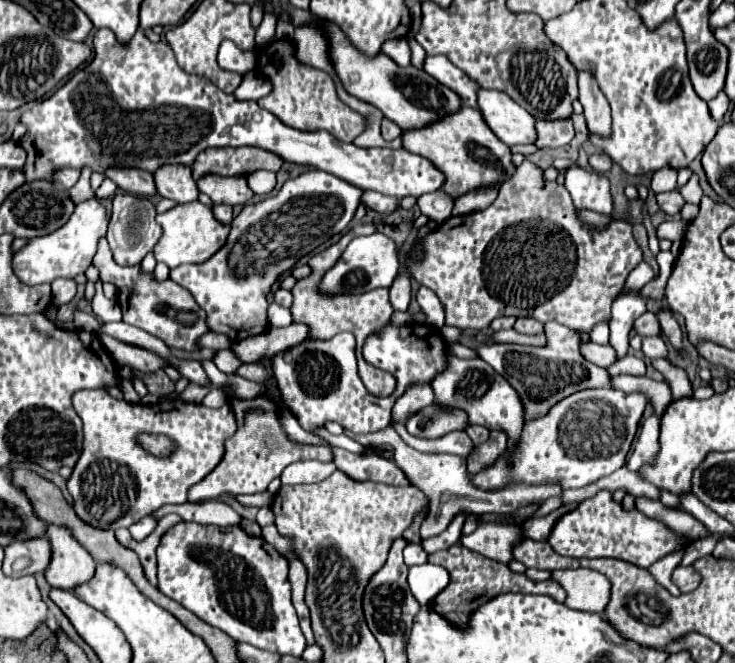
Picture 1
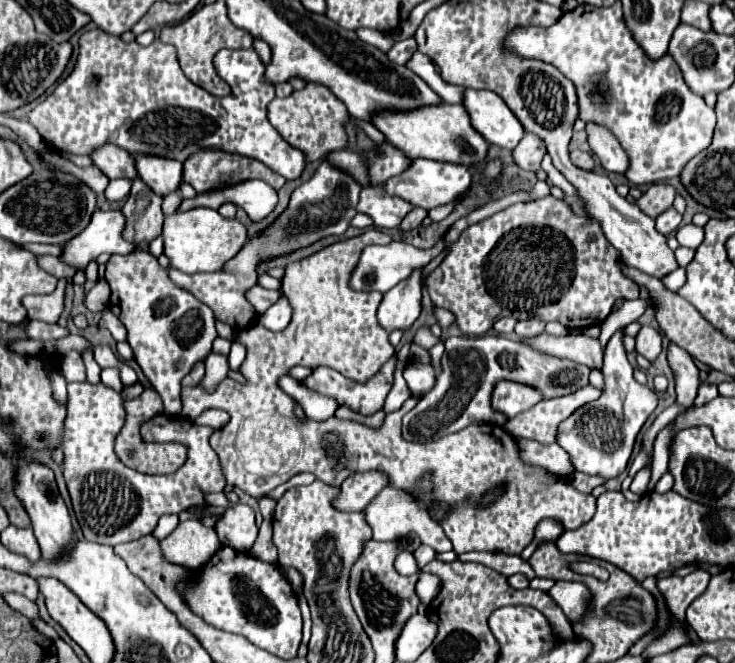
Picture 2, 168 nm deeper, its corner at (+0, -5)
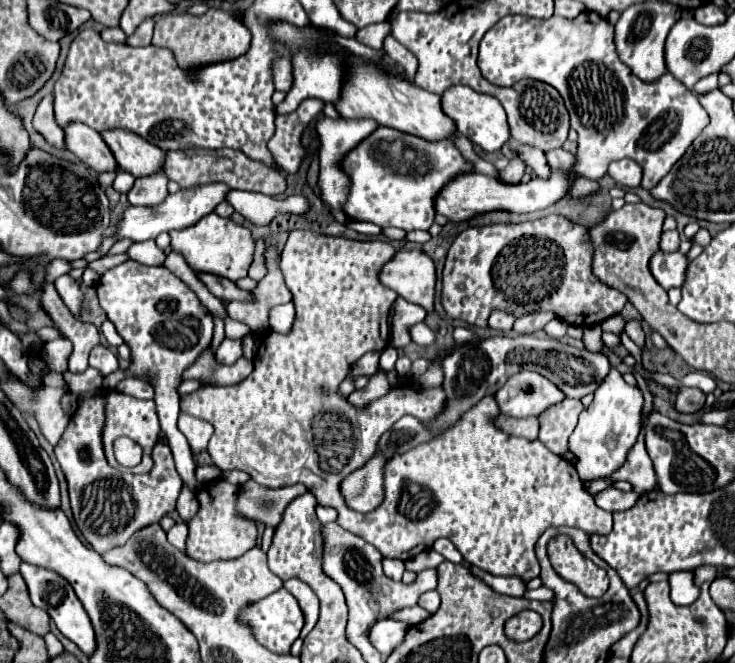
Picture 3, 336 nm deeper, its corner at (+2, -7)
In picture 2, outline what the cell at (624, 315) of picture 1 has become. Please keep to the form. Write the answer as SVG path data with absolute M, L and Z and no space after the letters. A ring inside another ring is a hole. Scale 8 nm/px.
M618 330L604 352L604 366L600 370L604 374L604 390L602 396L590 404L584 404L562 422L558 432L558 444L570 454L576 472L584 472L590 476L604 476L616 478L628 466L636 436L648 416L656 408L656 394L648 388L638 384L632 378L634 368L626 358L626 350L622 346L622 332Z

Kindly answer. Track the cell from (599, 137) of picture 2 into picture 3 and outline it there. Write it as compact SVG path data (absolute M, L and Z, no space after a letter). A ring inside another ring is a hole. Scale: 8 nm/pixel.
M618 160L608 166L608 176L620 186L636 188L636 186L640 186L642 168L632 160Z

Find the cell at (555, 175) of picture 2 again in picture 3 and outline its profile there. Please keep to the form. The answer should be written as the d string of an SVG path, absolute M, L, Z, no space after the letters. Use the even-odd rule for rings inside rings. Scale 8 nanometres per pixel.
M518 146L518 154L534 174L538 174L544 180L550 178L550 166L548 166L542 150L532 148L532 146Z

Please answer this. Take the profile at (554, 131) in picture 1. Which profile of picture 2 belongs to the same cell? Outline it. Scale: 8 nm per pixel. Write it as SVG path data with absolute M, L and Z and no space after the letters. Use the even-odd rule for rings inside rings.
M526 134L520 140L520 144L512 150L516 166L522 170L528 170L528 172L540 170L540 162L542 162L544 154L546 154L546 150L542 148L542 142L538 140L538 136L530 136L530 134Z

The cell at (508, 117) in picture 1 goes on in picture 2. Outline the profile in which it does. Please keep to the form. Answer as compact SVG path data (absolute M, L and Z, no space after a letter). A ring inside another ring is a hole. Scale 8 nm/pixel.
M466 88L462 104L470 116L472 126L484 136L488 144L514 150L518 140L522 140L526 134L504 100L500 100L498 94L490 90Z

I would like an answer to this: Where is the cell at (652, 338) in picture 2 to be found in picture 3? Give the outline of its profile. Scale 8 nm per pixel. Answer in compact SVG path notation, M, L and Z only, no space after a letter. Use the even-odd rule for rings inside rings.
M630 320L630 322L626 322L624 332L638 344L638 348L646 348L646 334L644 334L642 324L640 324L638 320Z

